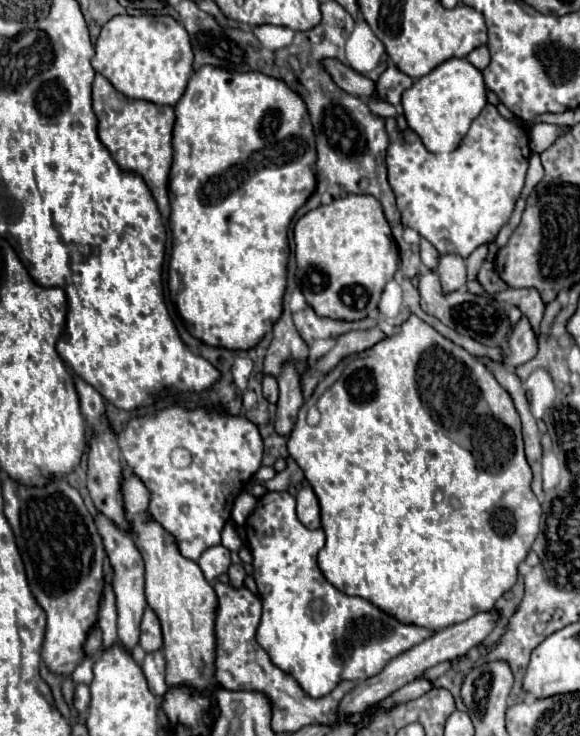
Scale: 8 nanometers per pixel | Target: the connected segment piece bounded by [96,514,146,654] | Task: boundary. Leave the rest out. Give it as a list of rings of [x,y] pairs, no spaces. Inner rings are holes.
[[[104,514],[96,516],[96,526],[98,526],[98,532],[104,540],[104,548],[110,558],[110,564],[114,568],[112,586],[116,592],[116,606],[118,606],[118,642],[128,654],[132,654],[132,650],[138,646],[138,640],[140,640],[140,622],[142,622],[142,614],[146,610],[144,560],[132,540],[132,536],[124,530],[118,530]]]

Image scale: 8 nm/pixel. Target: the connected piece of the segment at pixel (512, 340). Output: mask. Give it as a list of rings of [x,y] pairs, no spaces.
[[[522,318],[516,324],[514,332],[510,334],[510,338],[508,338],[508,344],[504,348],[504,360],[502,362],[506,366],[516,368],[516,366],[532,360],[536,356],[536,350],[538,350],[538,338],[534,336],[528,320]]]

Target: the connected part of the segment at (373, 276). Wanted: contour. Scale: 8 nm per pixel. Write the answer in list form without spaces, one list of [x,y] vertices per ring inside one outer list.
[[[350,194],[334,200],[332,204],[310,210],[296,222],[294,242],[296,242],[296,264],[298,264],[296,282],[302,294],[306,296],[306,302],[314,308],[318,316],[356,322],[376,312],[386,282],[392,280],[398,270],[398,248],[392,240],[390,226],[384,218],[382,206],[374,196]]]

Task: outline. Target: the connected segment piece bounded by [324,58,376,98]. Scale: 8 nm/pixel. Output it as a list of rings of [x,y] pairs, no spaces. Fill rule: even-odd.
[[[324,60],[324,66],[326,70],[332,74],[334,82],[348,94],[352,96],[358,96],[358,98],[370,98],[370,96],[376,96],[376,84],[366,78],[364,74],[358,74],[354,72],[350,66],[344,66],[342,62],[338,60]]]

